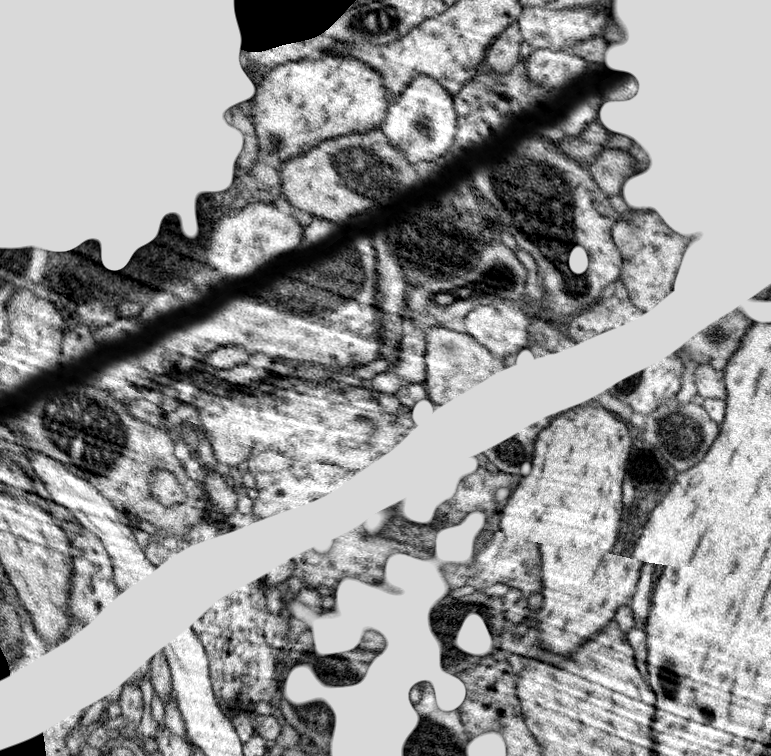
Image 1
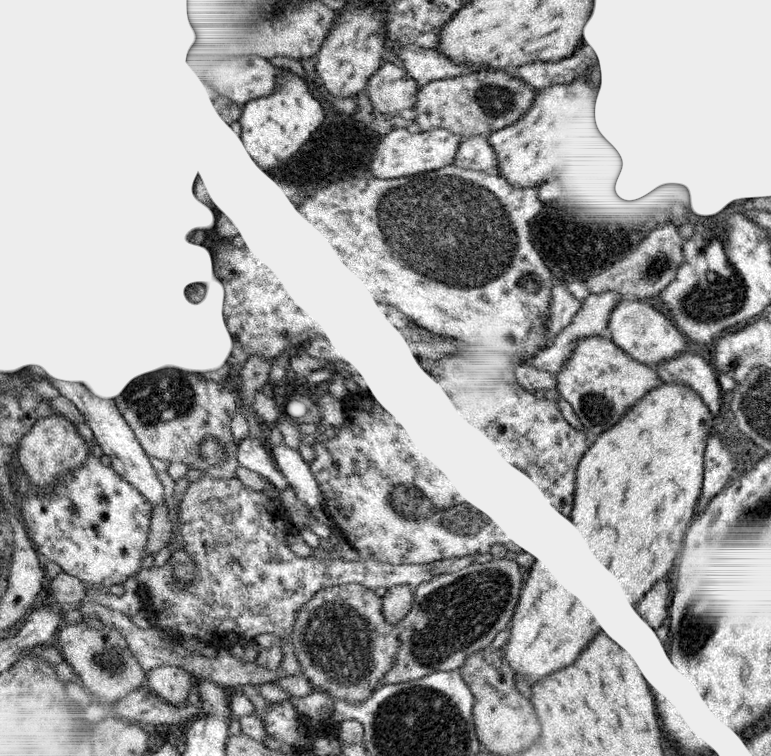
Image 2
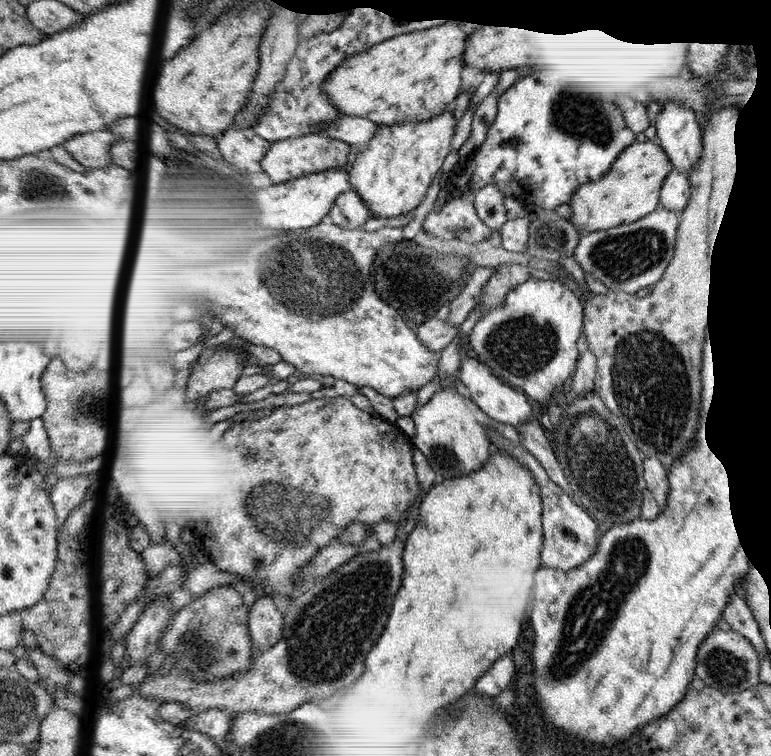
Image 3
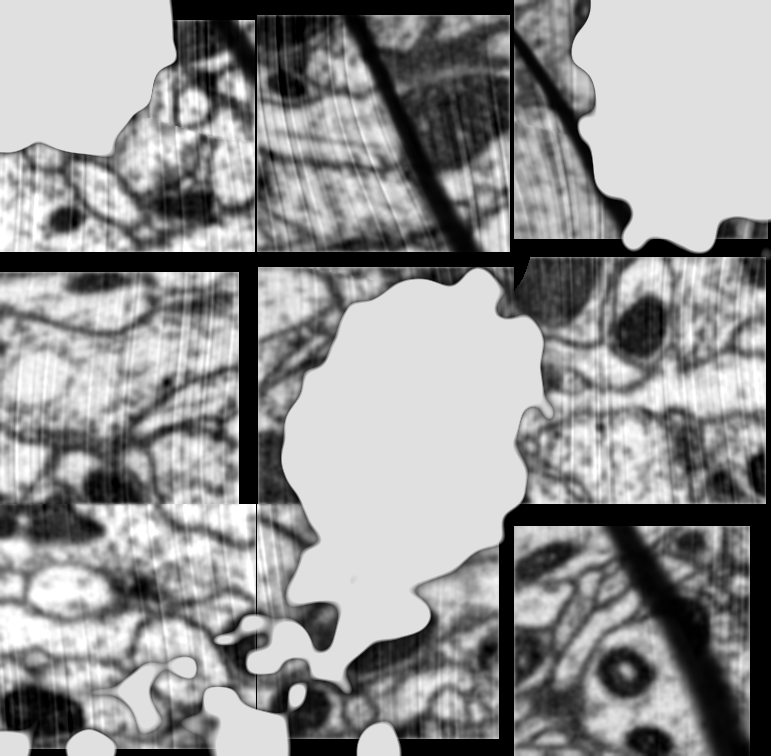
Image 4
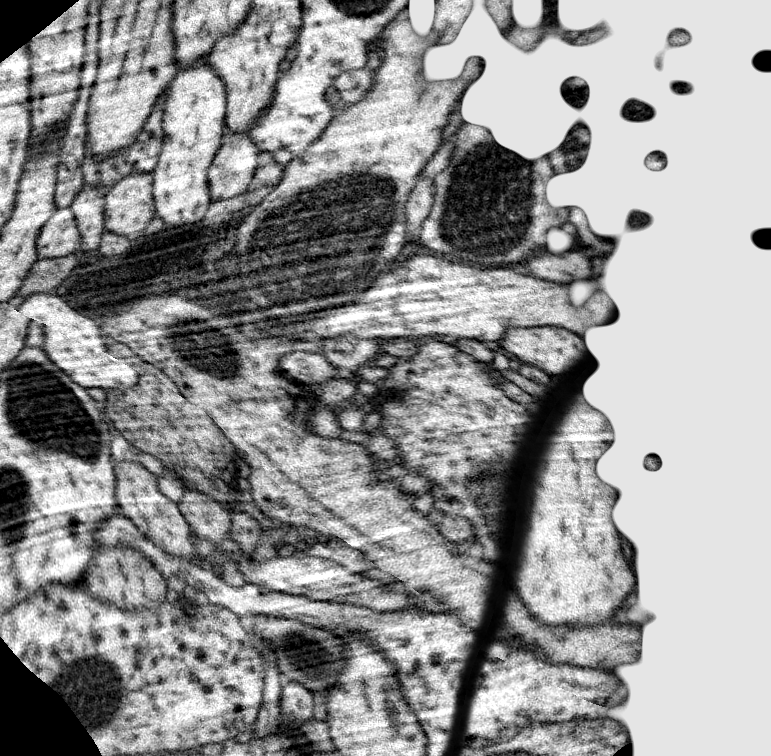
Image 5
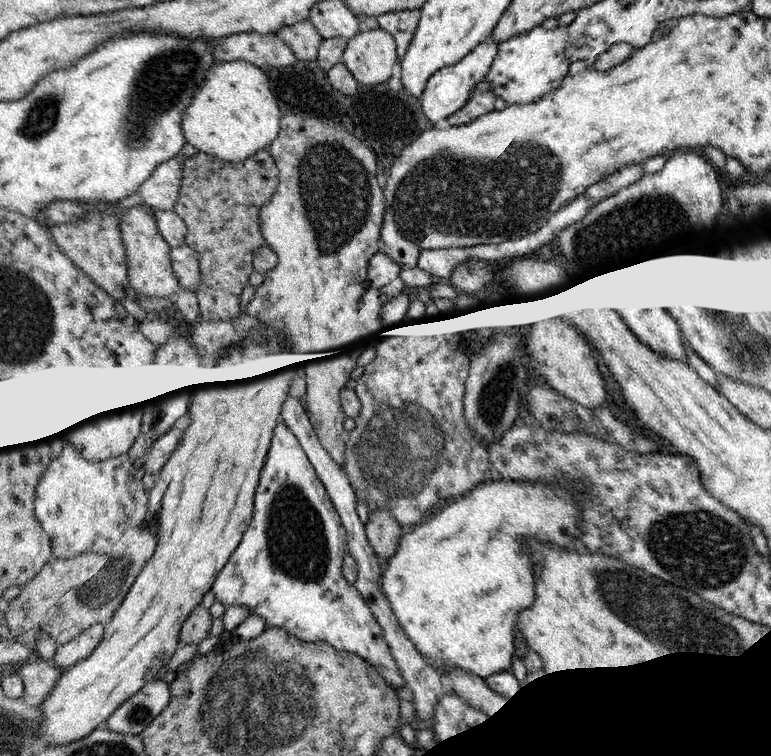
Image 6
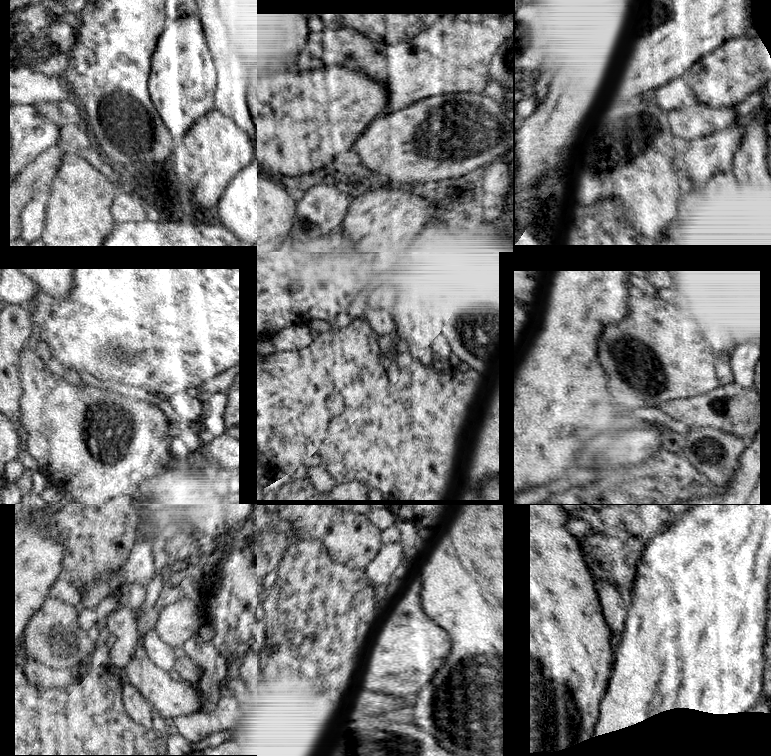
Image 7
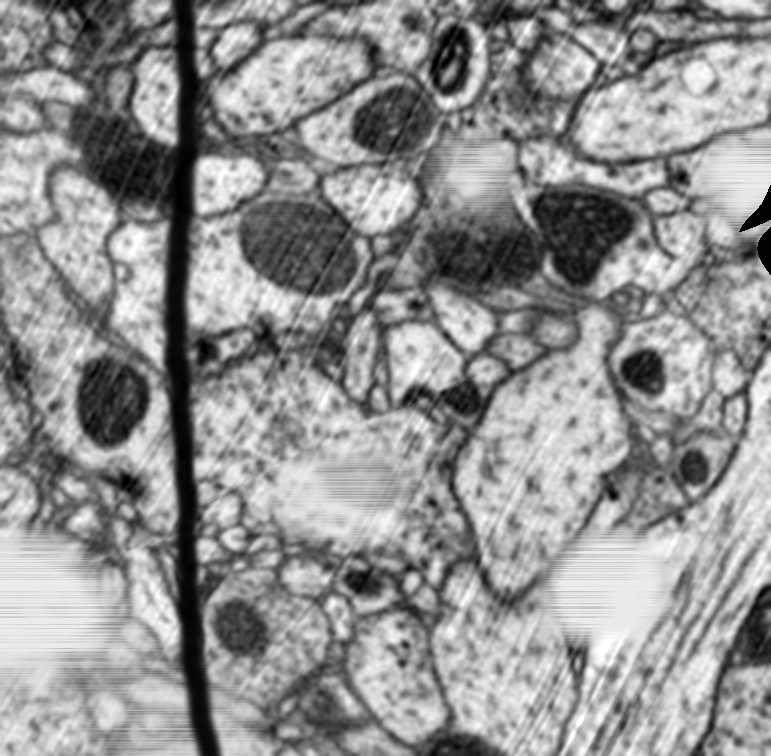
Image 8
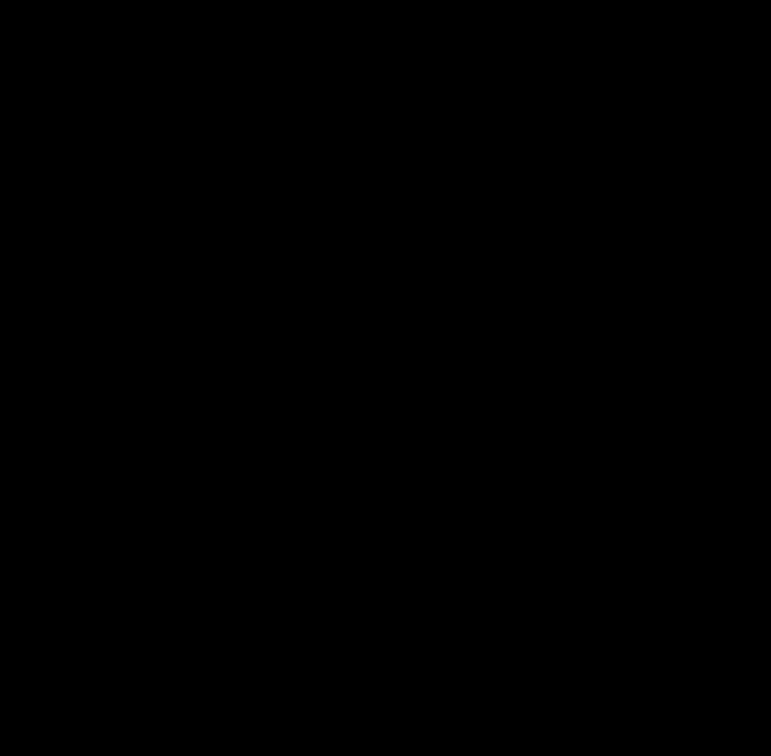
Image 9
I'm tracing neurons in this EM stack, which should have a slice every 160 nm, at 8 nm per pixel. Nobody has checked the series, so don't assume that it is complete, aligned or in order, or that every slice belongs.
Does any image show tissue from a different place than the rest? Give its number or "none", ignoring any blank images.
4

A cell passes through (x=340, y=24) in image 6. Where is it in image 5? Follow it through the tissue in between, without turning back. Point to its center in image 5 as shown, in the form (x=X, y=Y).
(x=59, y=237)

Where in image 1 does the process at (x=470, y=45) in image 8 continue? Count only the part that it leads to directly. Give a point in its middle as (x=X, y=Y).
(x=420, y=125)

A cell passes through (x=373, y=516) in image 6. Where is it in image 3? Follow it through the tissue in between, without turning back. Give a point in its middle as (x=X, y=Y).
(x=265, y=622)

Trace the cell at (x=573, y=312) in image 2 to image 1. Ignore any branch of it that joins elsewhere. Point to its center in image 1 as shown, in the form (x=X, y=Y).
(x=411, y=371)

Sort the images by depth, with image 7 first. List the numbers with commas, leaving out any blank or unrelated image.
7, 8, 1, 2, 3, 5, 6

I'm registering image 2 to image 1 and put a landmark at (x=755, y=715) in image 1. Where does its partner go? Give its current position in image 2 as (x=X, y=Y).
(x=762, y=701)

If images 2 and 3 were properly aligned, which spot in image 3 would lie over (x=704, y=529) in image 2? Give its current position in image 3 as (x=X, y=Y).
(x=557, y=602)

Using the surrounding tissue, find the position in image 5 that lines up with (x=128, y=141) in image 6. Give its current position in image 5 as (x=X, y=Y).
(x=62, y=425)

